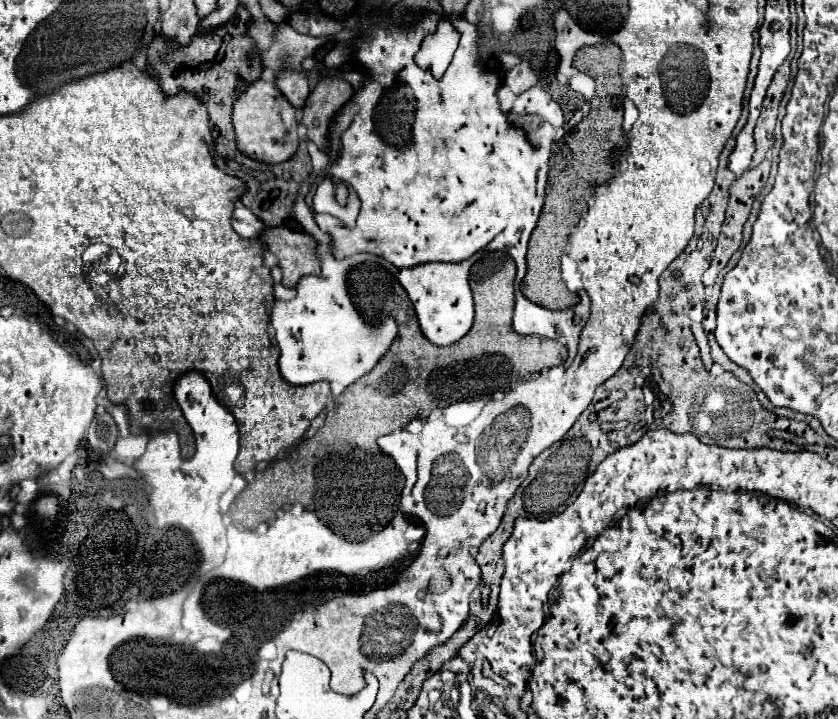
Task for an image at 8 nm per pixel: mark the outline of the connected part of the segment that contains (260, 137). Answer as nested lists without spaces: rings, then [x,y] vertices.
[[[256,80],[248,84],[244,94],[234,100],[232,124],[236,134],[236,148],[252,160],[266,164],[286,162],[298,148],[298,122],[294,106],[288,104],[282,94],[278,94],[278,88],[272,82]]]

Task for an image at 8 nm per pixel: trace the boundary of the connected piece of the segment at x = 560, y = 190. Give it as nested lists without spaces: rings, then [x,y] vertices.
[[[596,88],[596,94],[590,102],[590,112],[582,118],[570,134],[566,134],[552,148],[550,172],[548,172],[548,190],[546,202],[538,220],[538,226],[532,232],[528,246],[528,272],[522,282],[522,294],[548,308],[548,310],[566,310],[578,304],[578,294],[570,292],[560,276],[560,256],[564,252],[566,240],[572,228],[578,224],[582,210],[588,208],[588,200],[594,196],[596,186],[610,182],[616,174],[616,166],[622,154],[628,148],[626,134],[622,130],[622,104],[624,88]]]

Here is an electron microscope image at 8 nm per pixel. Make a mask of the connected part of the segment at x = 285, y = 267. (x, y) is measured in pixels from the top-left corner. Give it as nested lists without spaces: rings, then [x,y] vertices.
[[[286,226],[264,228],[258,238],[276,258],[282,270],[282,284],[292,288],[298,278],[306,274],[320,274],[318,260],[314,256],[316,242],[310,234],[288,230]]]

